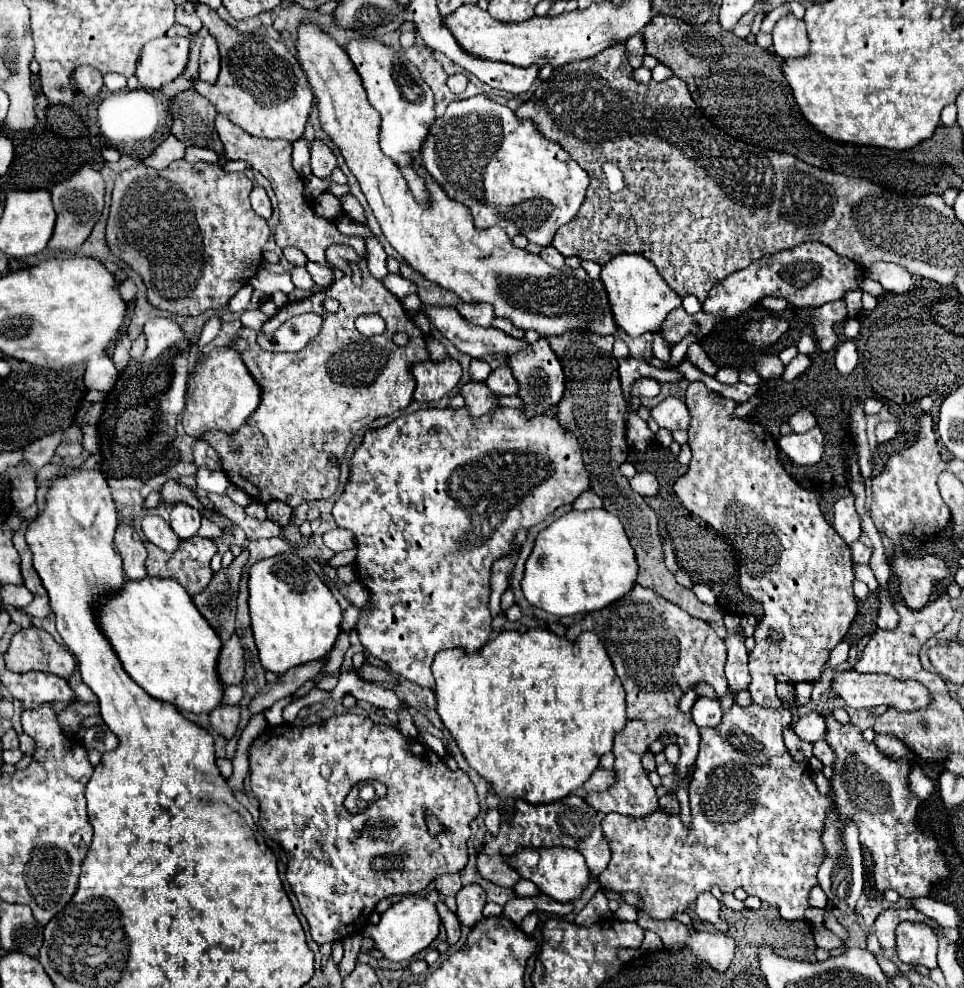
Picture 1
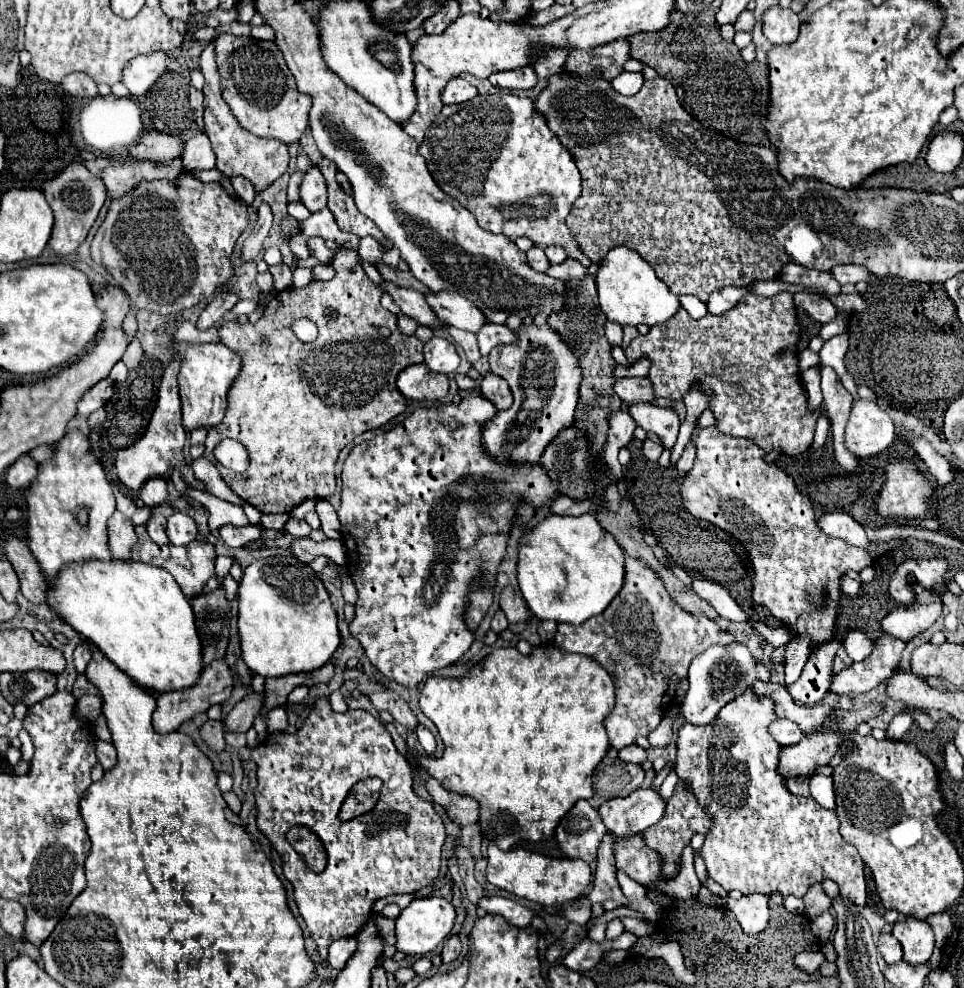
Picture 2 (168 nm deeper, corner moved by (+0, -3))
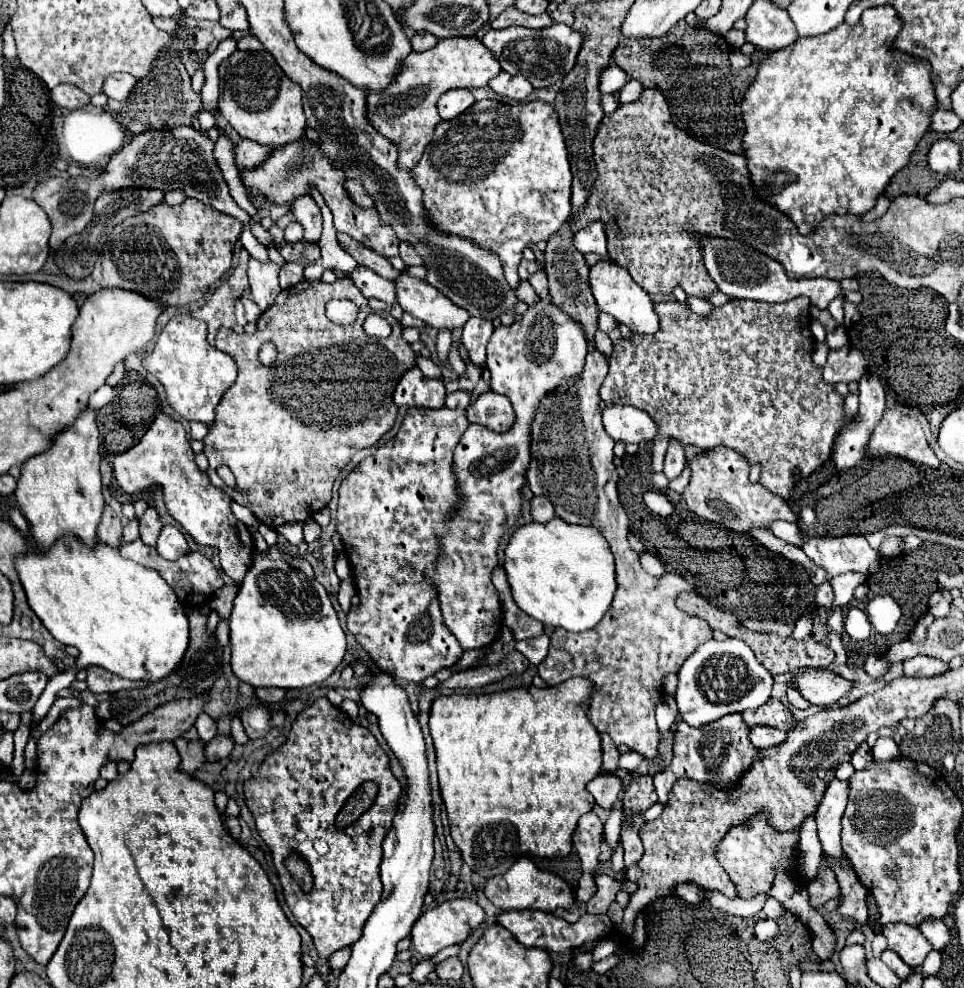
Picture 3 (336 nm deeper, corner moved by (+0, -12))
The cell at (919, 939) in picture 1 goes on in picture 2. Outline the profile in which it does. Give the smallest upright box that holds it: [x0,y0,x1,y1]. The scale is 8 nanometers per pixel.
[891,919,935,963]

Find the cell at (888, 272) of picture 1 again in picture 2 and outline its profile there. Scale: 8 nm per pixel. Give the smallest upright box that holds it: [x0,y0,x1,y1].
[829,265,875,285]

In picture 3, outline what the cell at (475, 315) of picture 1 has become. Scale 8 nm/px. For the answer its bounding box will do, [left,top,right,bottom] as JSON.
[395,272,469,330]

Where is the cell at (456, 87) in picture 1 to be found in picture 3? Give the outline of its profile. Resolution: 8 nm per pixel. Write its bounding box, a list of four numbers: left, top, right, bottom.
[437,88,475,120]

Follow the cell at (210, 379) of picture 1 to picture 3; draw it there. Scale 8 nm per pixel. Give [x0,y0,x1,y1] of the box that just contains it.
[143,314,237,426]

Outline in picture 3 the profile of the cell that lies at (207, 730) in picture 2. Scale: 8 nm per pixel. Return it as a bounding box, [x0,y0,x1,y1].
[175,738,205,772]

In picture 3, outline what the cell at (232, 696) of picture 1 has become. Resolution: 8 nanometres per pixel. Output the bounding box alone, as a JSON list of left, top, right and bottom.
[195,714,217,742]

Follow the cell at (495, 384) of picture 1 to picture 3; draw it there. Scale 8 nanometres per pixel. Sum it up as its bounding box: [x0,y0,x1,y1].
[467,390,515,432]

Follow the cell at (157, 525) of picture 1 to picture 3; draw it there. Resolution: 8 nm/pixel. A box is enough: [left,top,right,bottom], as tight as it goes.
[139,508,163,546]

